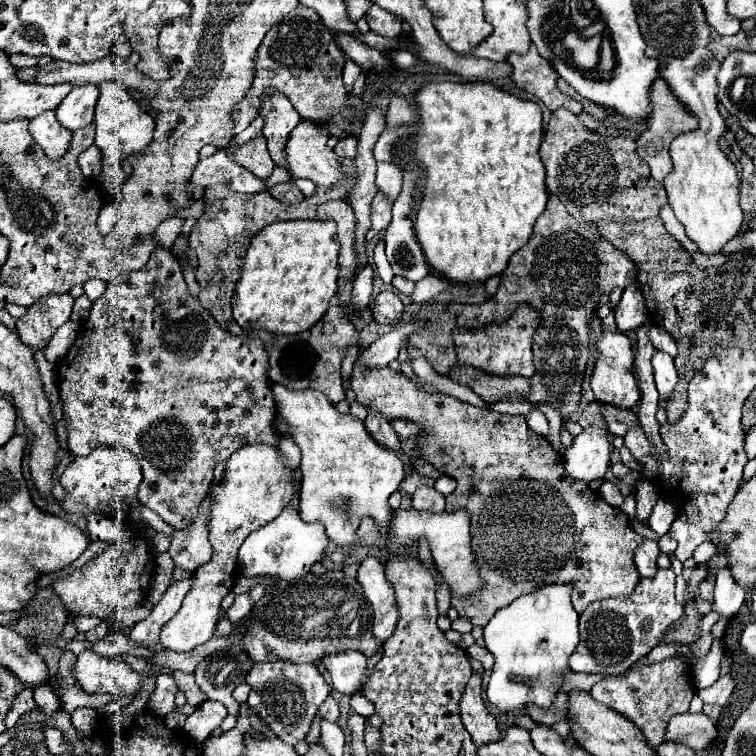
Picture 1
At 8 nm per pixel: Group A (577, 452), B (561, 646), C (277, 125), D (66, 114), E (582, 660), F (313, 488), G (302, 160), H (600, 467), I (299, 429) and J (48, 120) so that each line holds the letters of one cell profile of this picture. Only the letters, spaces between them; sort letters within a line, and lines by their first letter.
A H
B
C
D
E
F I
G
J

